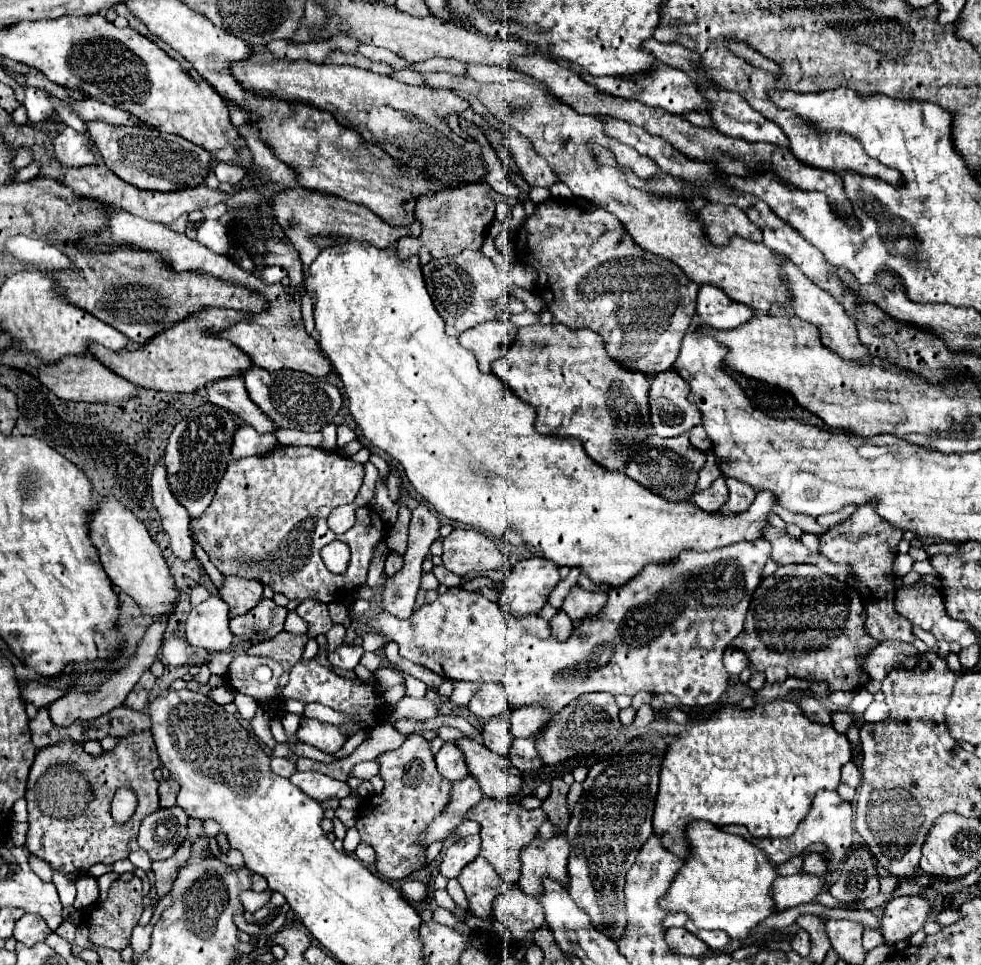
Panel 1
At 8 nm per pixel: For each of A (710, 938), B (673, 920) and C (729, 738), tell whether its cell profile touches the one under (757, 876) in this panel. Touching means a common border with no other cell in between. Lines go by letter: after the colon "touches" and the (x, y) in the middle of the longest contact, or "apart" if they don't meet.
A: touches (710, 929)
B: touches (682, 912)
C: touches (689, 824)

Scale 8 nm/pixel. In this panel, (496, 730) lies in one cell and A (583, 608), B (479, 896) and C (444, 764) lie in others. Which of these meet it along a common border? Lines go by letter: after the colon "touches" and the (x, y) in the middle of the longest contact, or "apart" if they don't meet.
A: apart
B: apart
C: apart

